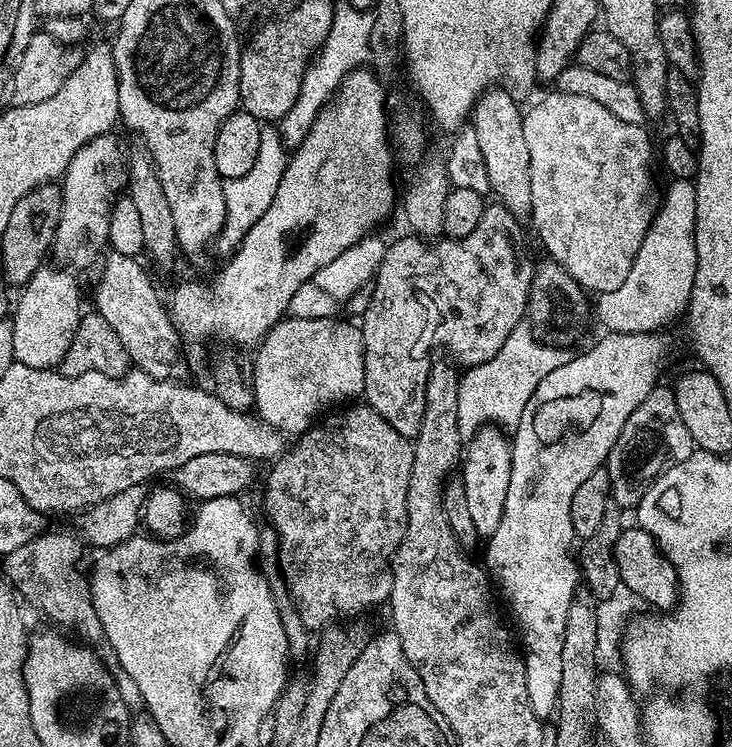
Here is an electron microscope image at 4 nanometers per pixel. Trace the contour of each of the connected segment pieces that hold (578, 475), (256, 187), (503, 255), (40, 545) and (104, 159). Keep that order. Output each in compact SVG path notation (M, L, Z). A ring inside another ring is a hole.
M608 332L589 352L573 355L565 365L551 371L539 383L510 440L510 490L506 490L506 506L502 510L498 530L487 537L488 549L484 552L483 563L499 595L501 592L505 602L512 607L513 618L520 623L518 640L524 657L526 690L531 709L541 720L551 717L559 704L566 613L576 598L577 586L580 586L579 565L573 553L572 556L570 554L572 542L576 540L573 523L570 522L570 503L575 490L595 469L605 465L630 414L657 387L662 365L668 356L668 344L662 337L660 332Z
M272 126L261 127L262 143L258 146L258 159L254 167L248 173L242 174L242 178L230 178L224 181L224 198L226 200L226 222L222 230L216 235L214 248L223 254L231 254L240 247L244 241L244 235L266 214L270 202L274 202L274 194L278 190L278 182L284 173L284 167L288 165L289 155L286 153L286 145L283 136Z
M486 214L466 238L440 238L429 242L407 234L385 247L382 262L370 284L372 297L364 308L364 324L359 325L364 339L362 396L371 408L386 418L386 422L390 422L390 426L394 426L394 430L398 430L398 434L409 438L418 434L428 375L434 367L432 351L435 348L445 348L453 356L451 359L457 365L464 364L465 369L487 365L494 360L510 332L525 319L534 260L528 257L521 221L511 214L499 215Z
M45 530L30 542L26 542L26 546L18 546L18 550L3 557L3 575L23 599L25 596L26 599L41 604L46 615L68 628L73 628L85 645L94 646L96 655L104 661L105 666L113 670L119 668L120 663L108 641L104 639L102 622L98 622L98 610L94 610L92 585L89 577L85 573L83 576L76 569L84 556L83 547L85 545L79 535L71 536L68 532Z
M115 135L99 136L83 144L70 158L68 169L62 177L62 207L60 221L56 231L56 239L52 241L51 255L60 260L77 260L82 267L88 268L96 260L96 255L108 248L110 234L110 218L112 205L125 191L128 183L127 171L120 170L112 176L108 169L108 152L112 155L112 164L123 169L126 155L115 140ZM120 192L120 193L119 193Z

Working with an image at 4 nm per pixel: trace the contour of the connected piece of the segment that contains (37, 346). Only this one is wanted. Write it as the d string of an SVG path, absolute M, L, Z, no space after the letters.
M41 266L19 289L20 297L15 297L10 319L14 326L15 363L52 370L60 365L66 350L70 350L70 342L74 342L82 309L75 278L60 268L48 267Z

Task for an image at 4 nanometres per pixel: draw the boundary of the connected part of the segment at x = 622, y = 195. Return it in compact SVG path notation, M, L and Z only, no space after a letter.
M559 90L542 97L523 117L522 134L526 134L530 153L530 223L536 227L541 246L589 293L618 290L626 282L630 266L634 266L634 258L654 215L654 204L648 201L652 192L652 140L647 127L614 118L594 98Z

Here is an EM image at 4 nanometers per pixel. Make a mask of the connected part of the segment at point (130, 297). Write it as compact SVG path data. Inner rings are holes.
M113 251L107 255L108 261L96 284L95 311L106 318L106 322L110 322L110 330L122 338L122 346L126 346L129 361L139 371L150 374L150 378L155 380L183 381L188 372L188 364L184 361L185 349L182 347L180 333L172 324L165 301L164 304L160 301L147 270L139 264L141 261L137 257L123 256Z

